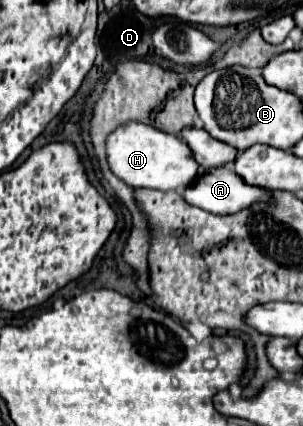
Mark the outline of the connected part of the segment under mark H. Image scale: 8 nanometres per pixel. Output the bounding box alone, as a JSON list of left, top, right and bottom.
[106,122,198,190]

